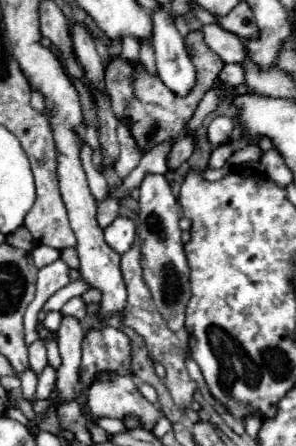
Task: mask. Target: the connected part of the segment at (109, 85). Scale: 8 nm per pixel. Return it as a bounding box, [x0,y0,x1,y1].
[104,29,224,171]

